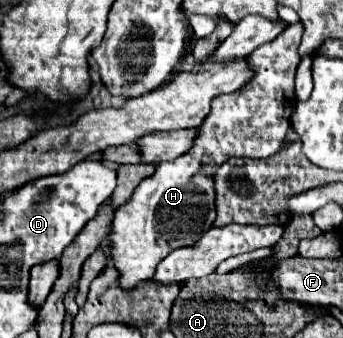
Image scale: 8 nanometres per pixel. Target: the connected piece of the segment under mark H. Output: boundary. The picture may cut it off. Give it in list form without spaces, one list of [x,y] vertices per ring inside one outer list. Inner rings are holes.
[[[301,21],[289,25],[277,39],[257,47],[249,65],[255,69],[253,81],[241,91],[213,99],[211,113],[201,125],[201,133],[189,153],[175,161],[159,163],[149,179],[143,179],[131,199],[115,211],[109,233],[111,261],[119,273],[119,285],[133,291],[141,281],[149,281],[161,259],[177,247],[189,247],[201,239],[215,221],[213,177],[221,163],[231,157],[267,159],[275,155],[289,131],[289,117],[297,103],[295,71],[301,63],[297,43],[301,43]]]

